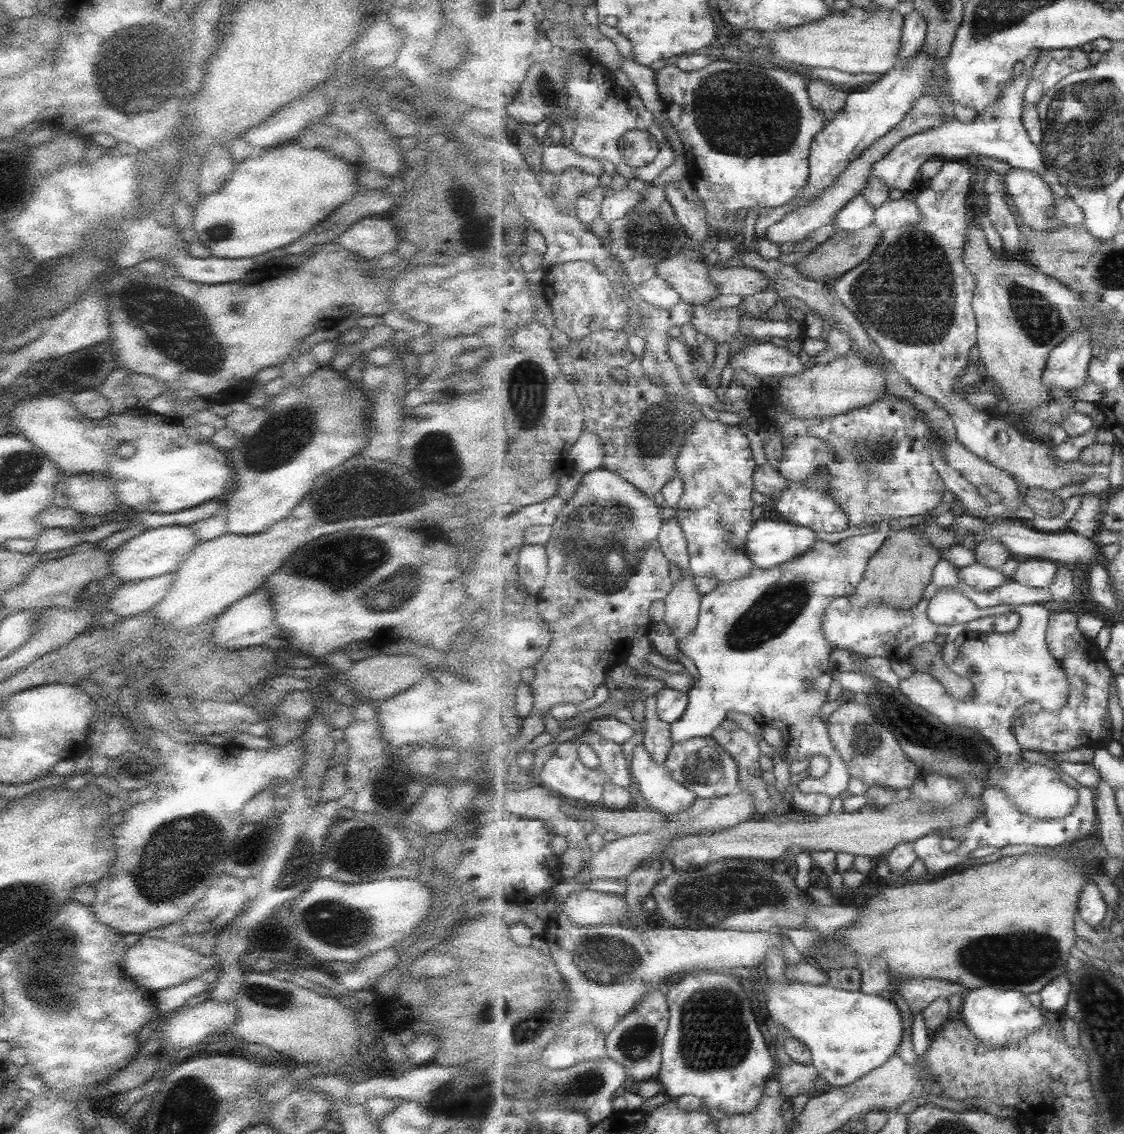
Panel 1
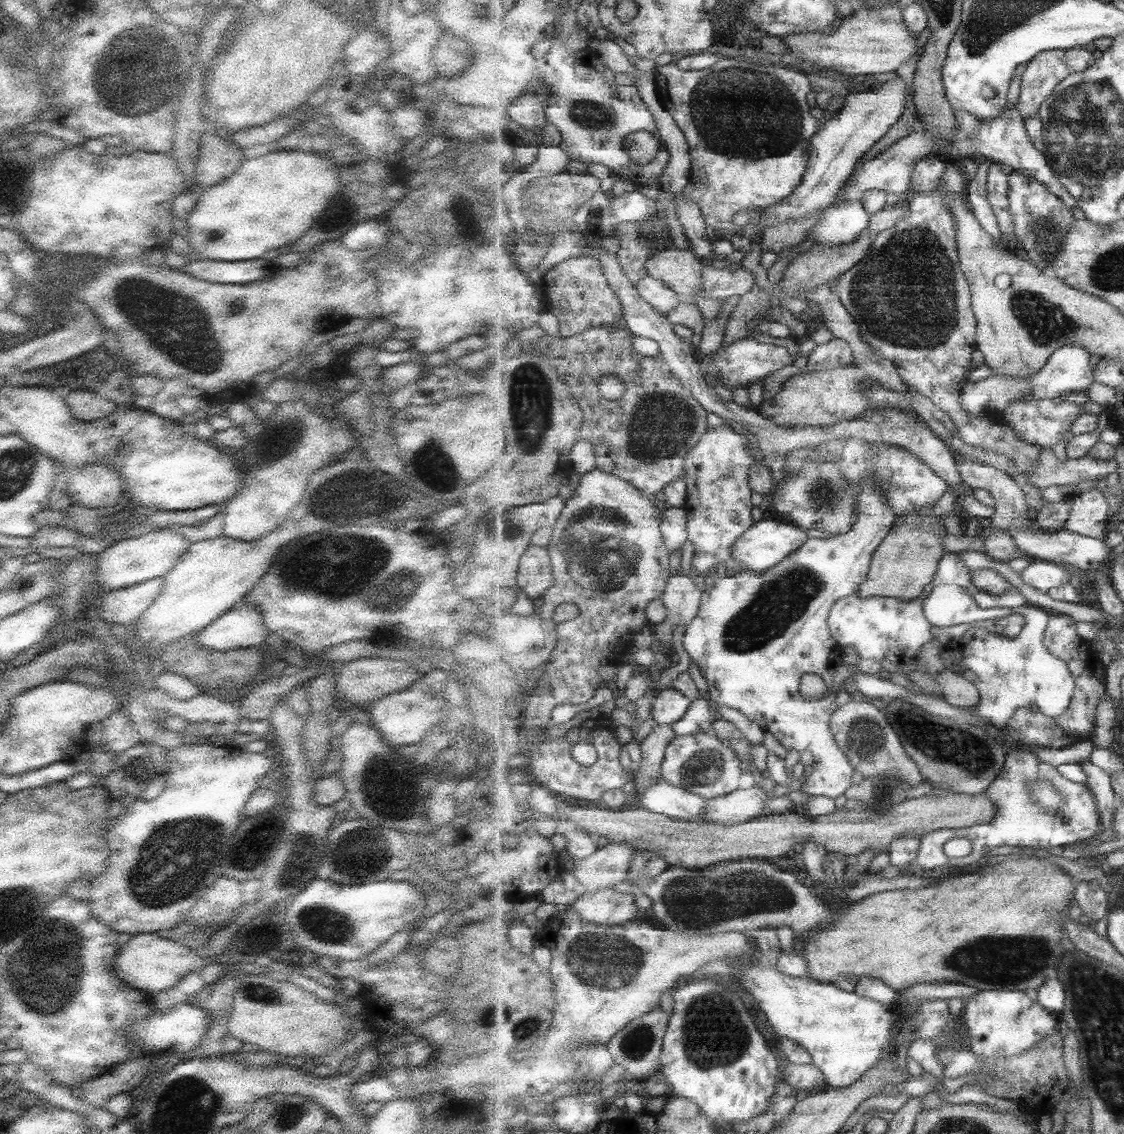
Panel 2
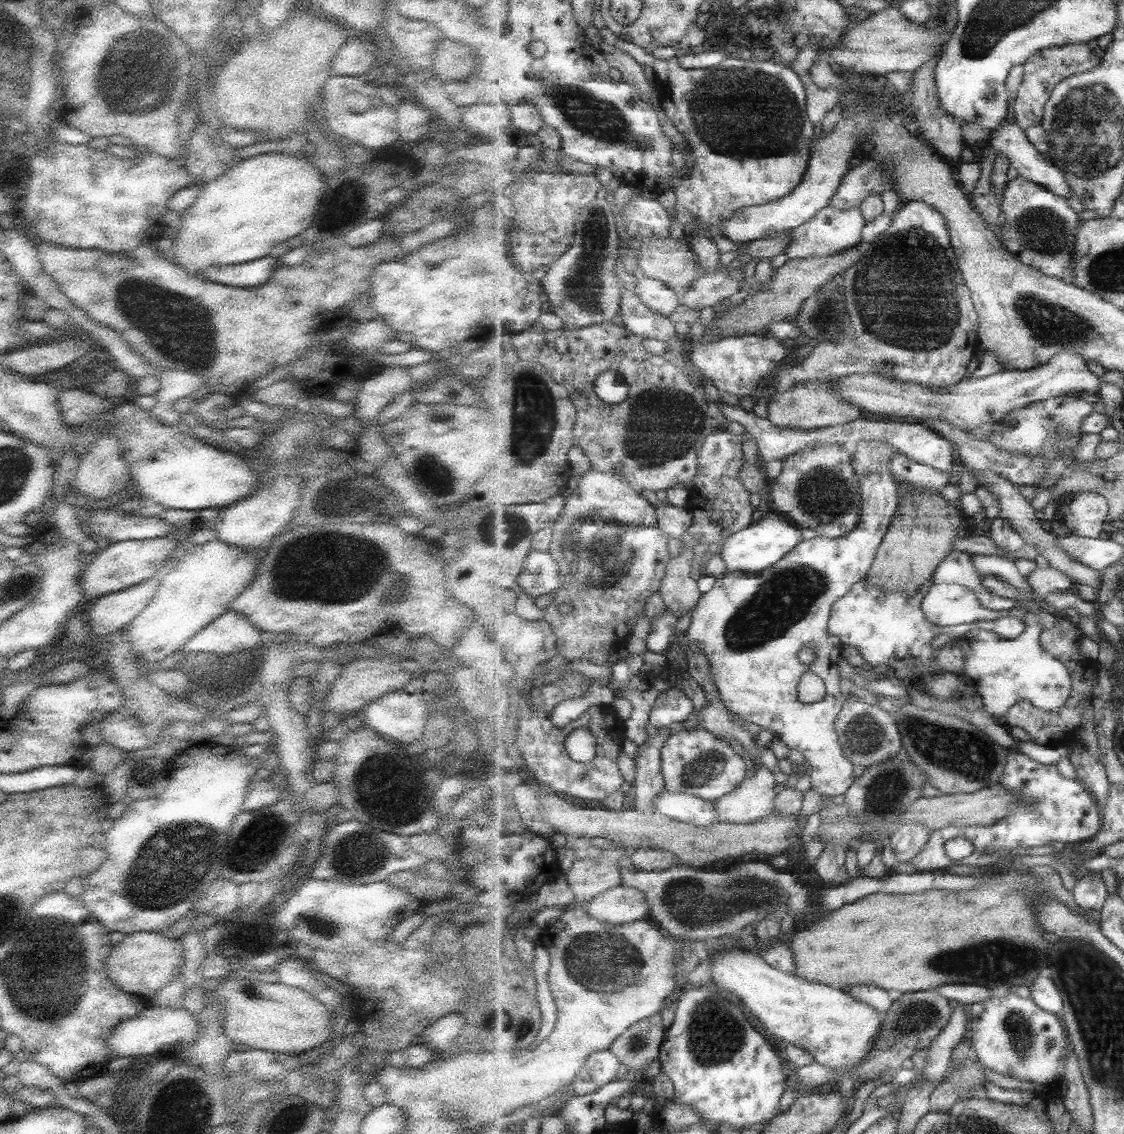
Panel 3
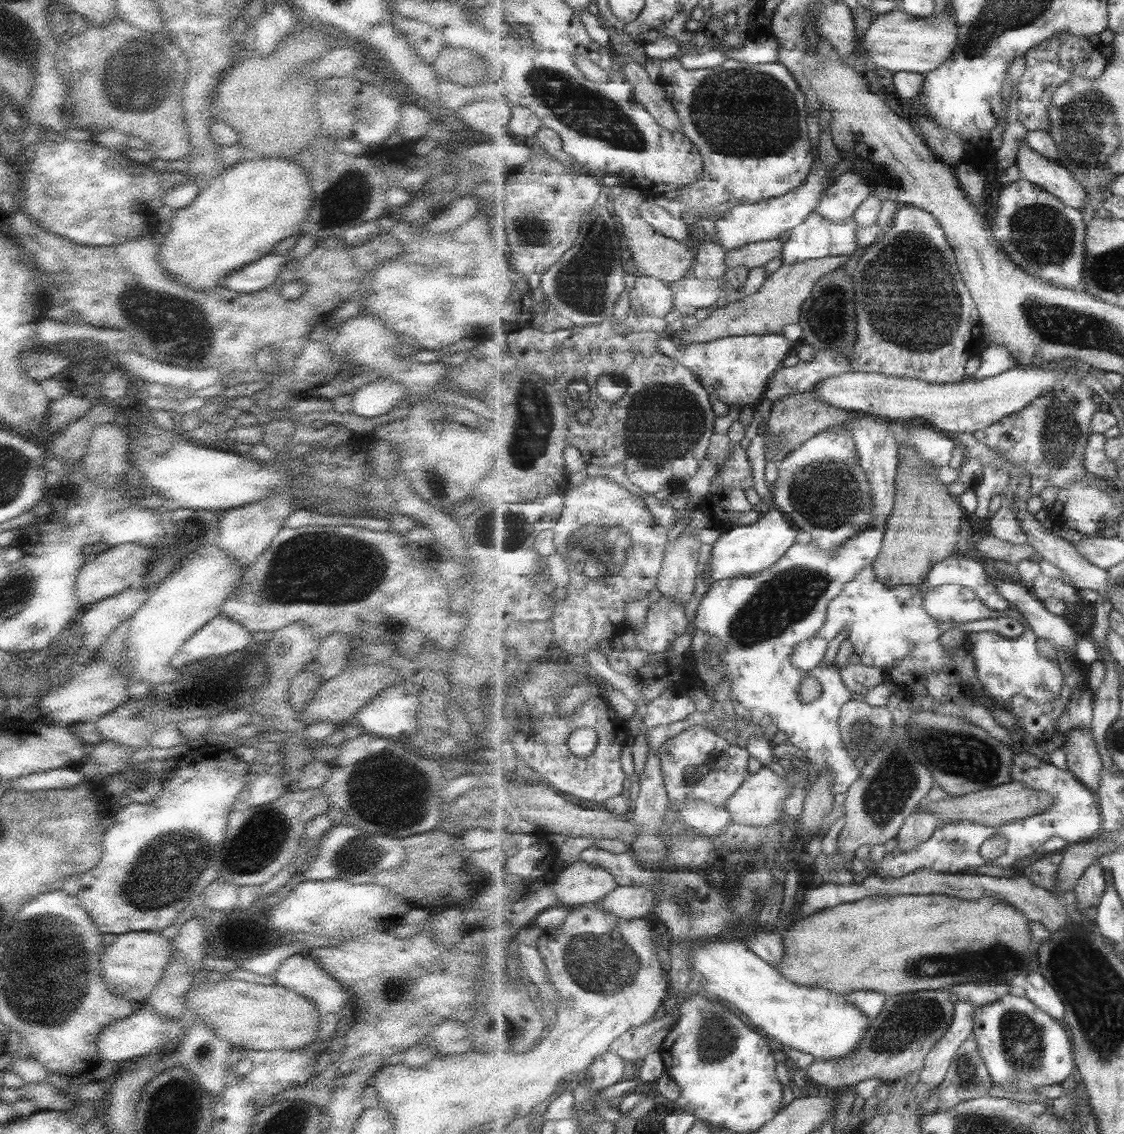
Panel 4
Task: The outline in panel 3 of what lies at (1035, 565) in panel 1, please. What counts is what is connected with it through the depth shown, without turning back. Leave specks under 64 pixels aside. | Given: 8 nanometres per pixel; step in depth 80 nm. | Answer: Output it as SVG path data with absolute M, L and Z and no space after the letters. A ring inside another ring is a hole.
M1051 566L1034 568L1028 576L1028 581L1039 598L1045 598L1053 593L1062 593L1075 587L1067 573Z

